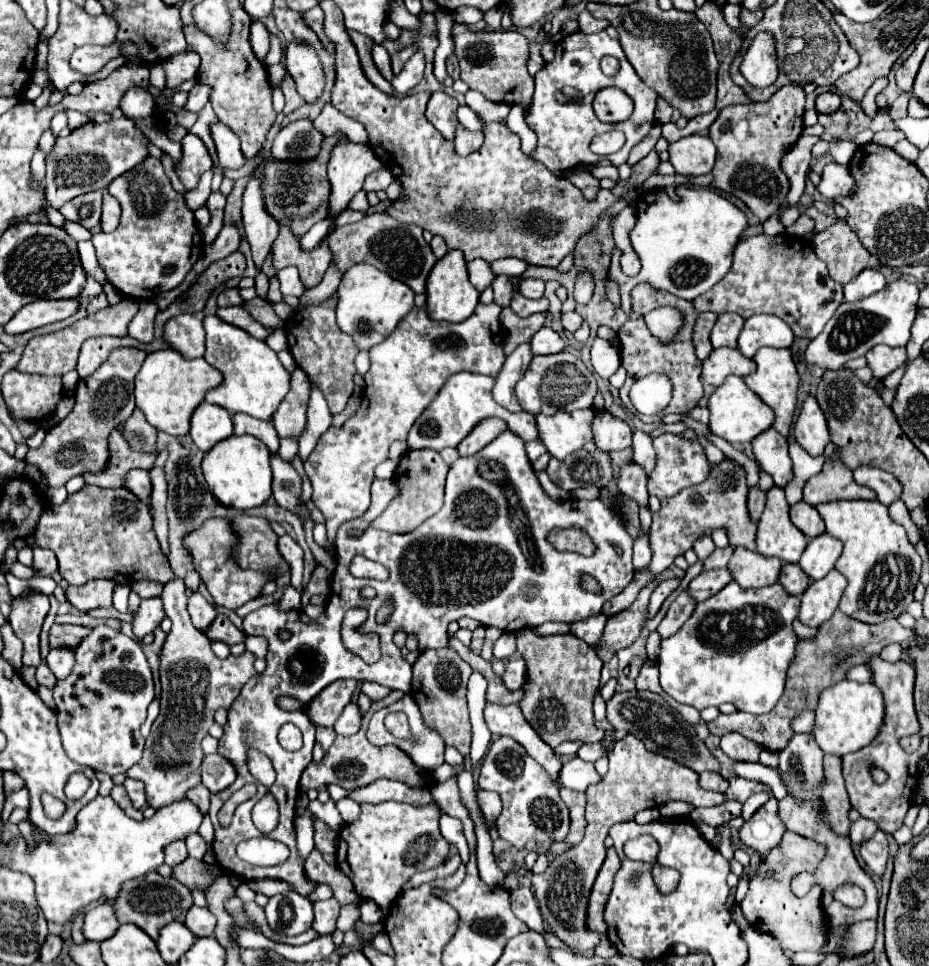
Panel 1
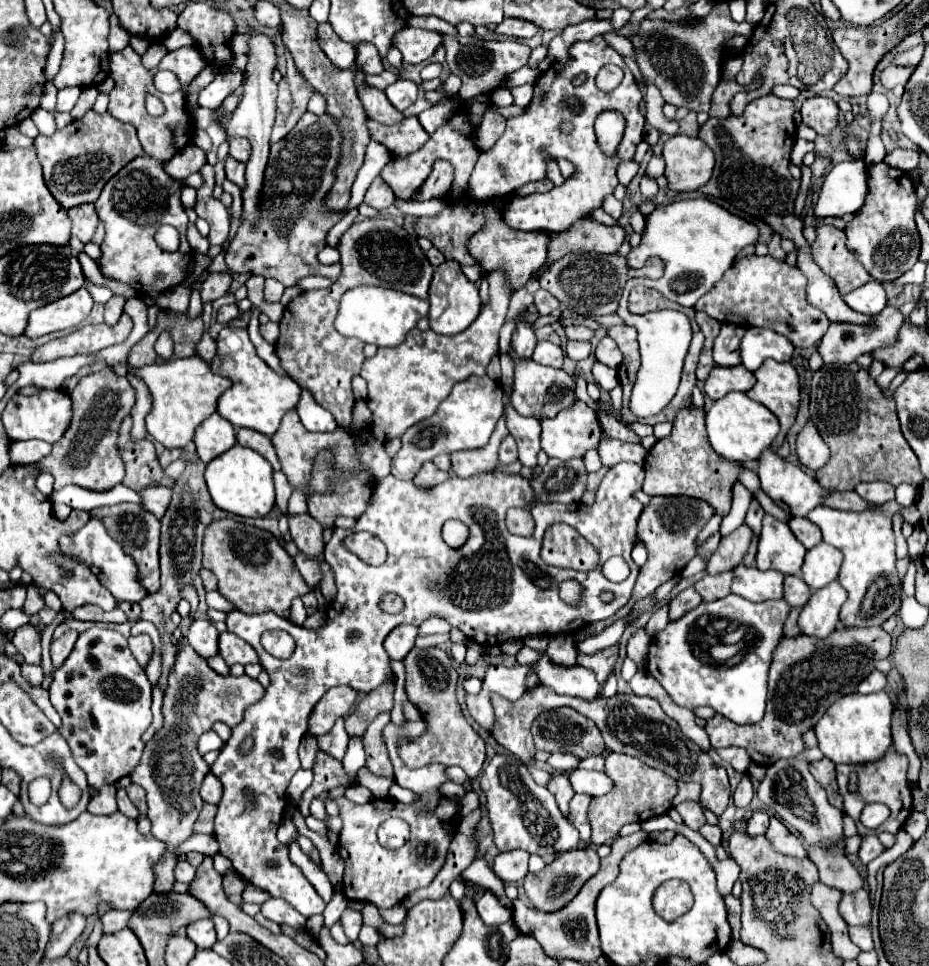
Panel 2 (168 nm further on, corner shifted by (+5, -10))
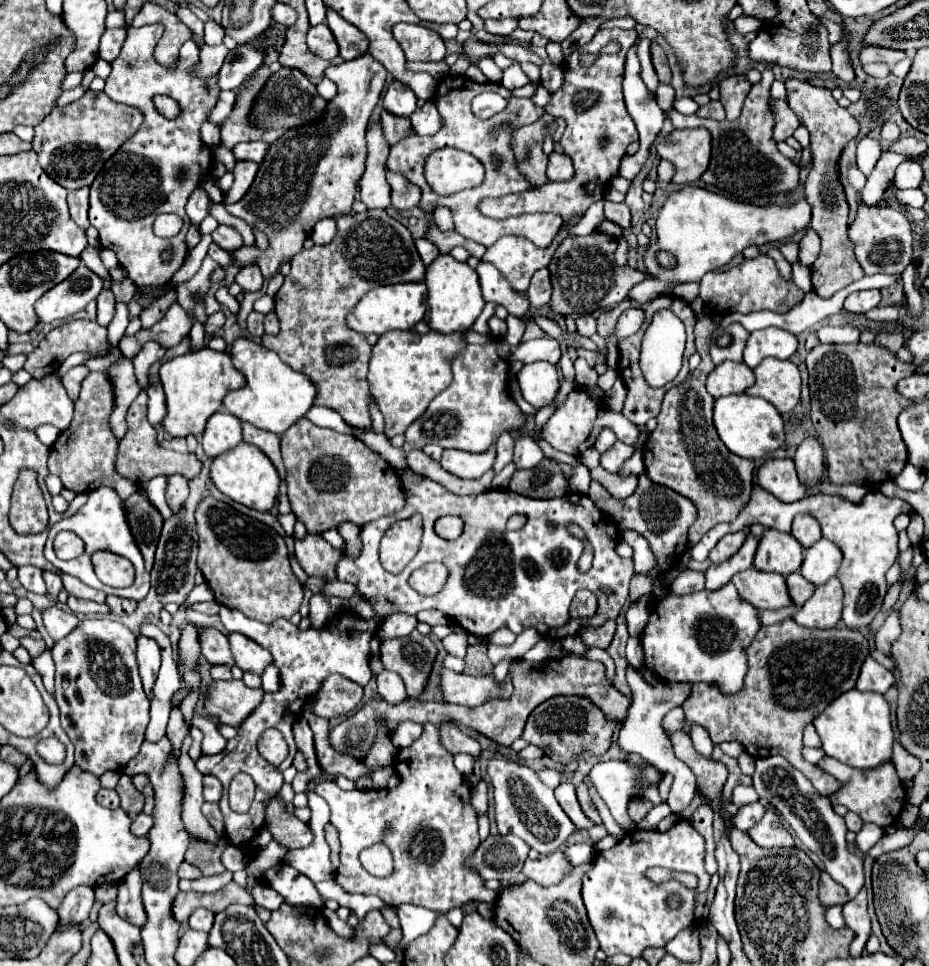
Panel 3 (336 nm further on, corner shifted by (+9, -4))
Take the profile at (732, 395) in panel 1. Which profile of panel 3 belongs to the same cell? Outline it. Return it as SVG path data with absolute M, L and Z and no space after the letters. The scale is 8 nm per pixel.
M728 395L716 399L714 405L714 425L718 429L724 445L738 457L744 459L762 459L770 451L778 449L784 443L784 423L780 413L766 399L750 395Z

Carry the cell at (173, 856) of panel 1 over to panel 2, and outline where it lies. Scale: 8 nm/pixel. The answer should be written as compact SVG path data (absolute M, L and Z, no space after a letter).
M180 859L174 867L174 877L176 881L182 881L182 883L190 883L192 881L192 875L194 875L194 867L186 861L186 859Z

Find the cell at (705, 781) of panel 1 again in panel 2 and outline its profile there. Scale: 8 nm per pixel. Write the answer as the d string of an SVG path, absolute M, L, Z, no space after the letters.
M678 783L678 795L674 797L674 805L682 801L700 801L700 785L698 783Z

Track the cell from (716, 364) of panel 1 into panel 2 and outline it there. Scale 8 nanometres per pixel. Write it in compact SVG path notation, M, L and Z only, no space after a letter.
M716 365L710 371L708 379L704 381L704 393L710 399L720 399L730 391L748 391L754 387L754 383L756 383L754 375L742 365L736 367Z

